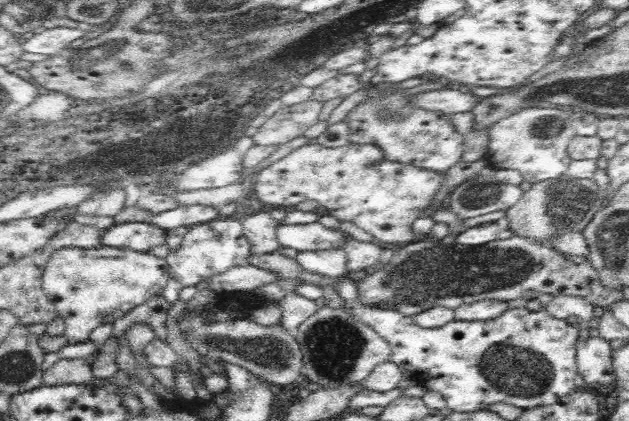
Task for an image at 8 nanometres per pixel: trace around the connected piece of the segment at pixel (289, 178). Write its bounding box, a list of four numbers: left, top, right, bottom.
[254,142,443,244]

